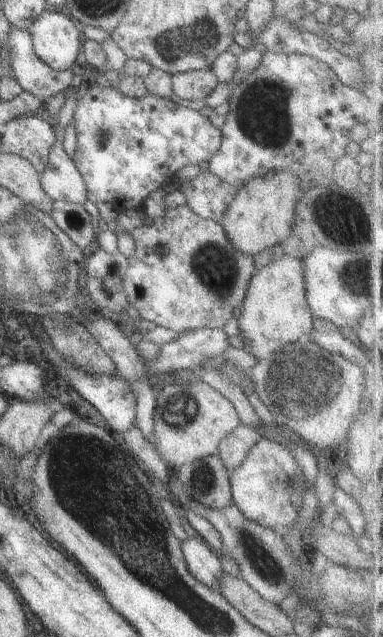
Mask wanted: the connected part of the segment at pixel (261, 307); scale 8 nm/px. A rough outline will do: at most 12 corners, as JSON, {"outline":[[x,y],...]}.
{"outline":[[300,260],[255,269],[235,334],[263,359],[312,329]]}

